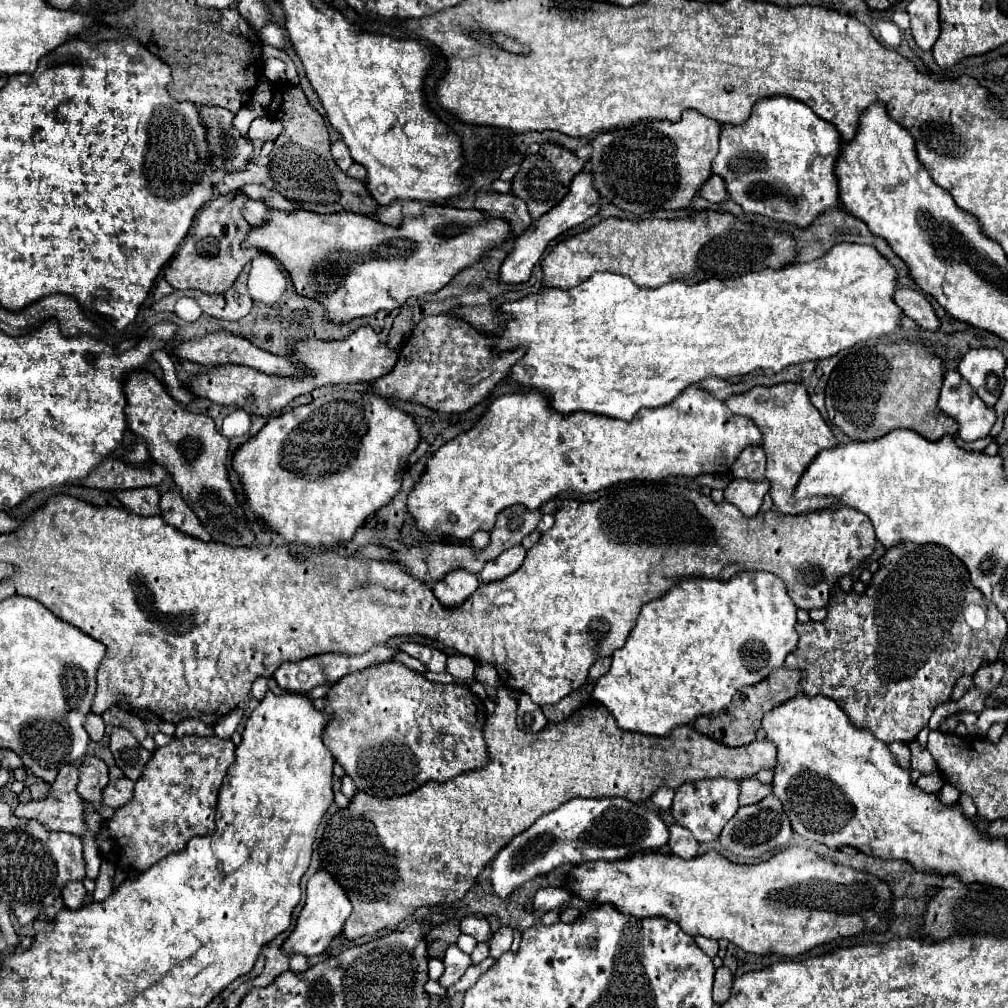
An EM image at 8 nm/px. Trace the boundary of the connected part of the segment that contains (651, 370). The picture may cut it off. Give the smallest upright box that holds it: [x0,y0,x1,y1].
[489,243,903,421]

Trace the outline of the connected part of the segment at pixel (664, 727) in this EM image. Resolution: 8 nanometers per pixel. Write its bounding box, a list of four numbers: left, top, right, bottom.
[593,573,797,737]

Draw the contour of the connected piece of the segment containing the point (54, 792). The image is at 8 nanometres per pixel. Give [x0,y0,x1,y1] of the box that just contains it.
[13,765,89,839]

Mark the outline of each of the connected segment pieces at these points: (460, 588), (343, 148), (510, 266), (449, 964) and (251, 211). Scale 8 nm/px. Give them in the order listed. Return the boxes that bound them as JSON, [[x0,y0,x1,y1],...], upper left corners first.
[[433,569,479,607],[331,141,355,171],[499,171,601,283],[439,943,471,989],[243,199,269,227]]

